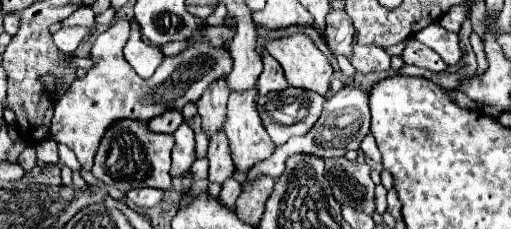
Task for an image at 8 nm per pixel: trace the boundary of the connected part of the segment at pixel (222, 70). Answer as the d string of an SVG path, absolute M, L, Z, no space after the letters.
M119 20L109 30L97 36L91 48L93 68L87 70L87 76L81 80L73 80L69 90L57 100L55 116L51 122L51 138L67 144L75 154L81 166L87 170L93 166L95 152L107 128L111 124L131 118L147 122L167 110L181 110L187 102L197 102L211 82L225 78L233 68L233 58L229 50L223 46L213 48L203 36L203 28L207 22L203 20L197 26L197 42L177 56L165 56L155 74L149 80L137 76L137 72L127 64L123 56L123 48L129 38L129 22Z

